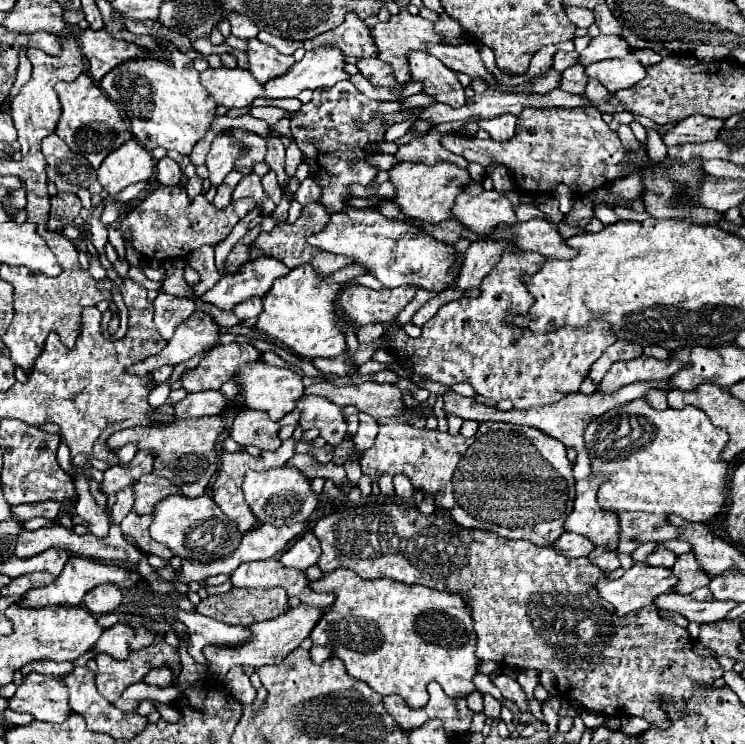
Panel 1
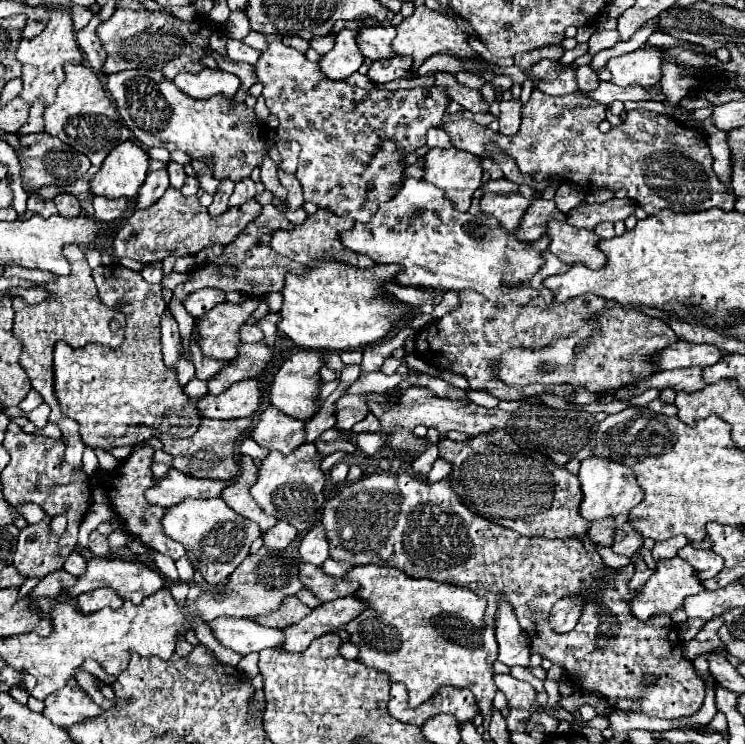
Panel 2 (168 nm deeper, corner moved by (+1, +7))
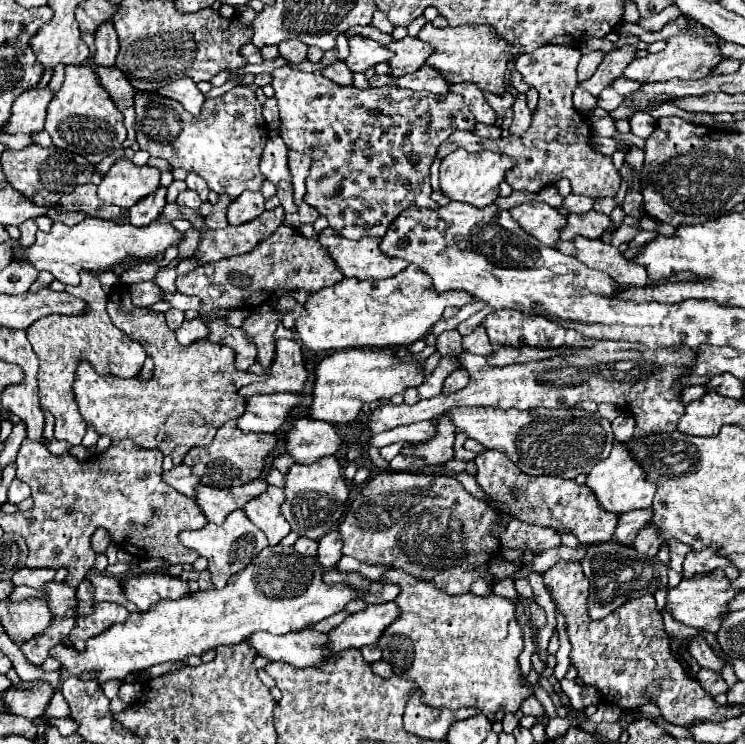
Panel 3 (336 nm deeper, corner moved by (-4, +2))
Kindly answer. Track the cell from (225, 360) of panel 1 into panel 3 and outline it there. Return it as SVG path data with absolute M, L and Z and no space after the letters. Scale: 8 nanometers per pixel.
M278 338L274 350L274 362L268 368L268 378L258 384L250 384L238 390L242 398L274 392L300 392L308 372L304 368L302 350L296 340Z

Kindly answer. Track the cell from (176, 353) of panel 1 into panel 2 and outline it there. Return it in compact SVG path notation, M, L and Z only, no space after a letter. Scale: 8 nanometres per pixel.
M247 299L241 305L221 303L201 317L195 325L199 333L201 351L211 359L231 361L239 355L239 329L247 323L251 313L257 309L259 299Z

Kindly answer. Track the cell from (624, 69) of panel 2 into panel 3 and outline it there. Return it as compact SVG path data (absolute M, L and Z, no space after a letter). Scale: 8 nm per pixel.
M696 26L696 32L680 32L678 36L668 38L668 44L662 52L632 60L626 66L622 76L636 82L668 82L672 78L686 78L686 80L704 78L722 60L722 54L718 52L716 42L718 40L712 32L706 32L702 26Z

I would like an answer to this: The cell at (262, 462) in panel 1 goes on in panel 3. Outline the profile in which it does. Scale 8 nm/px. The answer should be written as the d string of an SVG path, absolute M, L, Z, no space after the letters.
M268 484L266 492L262 492L258 498L252 498L242 508L250 522L254 522L268 536L270 546L276 546L290 532L290 524L280 514L282 498L282 488Z

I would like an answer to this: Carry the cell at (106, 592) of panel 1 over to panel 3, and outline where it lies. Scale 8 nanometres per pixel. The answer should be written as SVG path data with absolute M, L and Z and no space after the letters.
M96 602L96 610L88 616L78 616L76 626L70 632L70 642L76 650L86 646L86 640L104 632L108 626L116 622L124 622L128 618L128 610L114 602Z

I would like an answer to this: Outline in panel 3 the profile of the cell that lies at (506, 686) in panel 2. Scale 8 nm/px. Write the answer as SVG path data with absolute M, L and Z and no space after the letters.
M534 696L526 698L526 702L522 702L522 708L520 710L524 712L524 716L542 716L544 714L542 704Z

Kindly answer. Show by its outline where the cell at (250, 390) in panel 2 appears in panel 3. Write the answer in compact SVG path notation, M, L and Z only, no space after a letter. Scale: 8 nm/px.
M296 394L252 396L246 400L244 414L236 420L238 428L242 432L276 432L292 406L298 406Z

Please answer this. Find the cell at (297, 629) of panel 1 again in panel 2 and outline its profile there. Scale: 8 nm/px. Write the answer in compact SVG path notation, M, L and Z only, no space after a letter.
M341 597L335 601L329 601L317 609L297 625L291 625L289 629L283 629L285 633L285 645L287 651L303 651L311 645L313 639L337 633L339 629L345 629L349 621L359 617L369 605L361 601L359 597Z

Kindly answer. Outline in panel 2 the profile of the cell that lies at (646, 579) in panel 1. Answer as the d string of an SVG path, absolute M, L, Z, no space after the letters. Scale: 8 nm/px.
M673 557L673 559L667 559L667 561L659 561L657 563L657 571L639 589L637 597L631 601L631 609L633 609L633 615L637 619L641 619L641 621L647 621L649 617L655 617L659 613L671 615L675 609L683 607L683 601L689 595L697 595L701 591L705 591L705 587L701 583L701 579L697 577L697 569L691 567L687 561L683 561L681 557Z

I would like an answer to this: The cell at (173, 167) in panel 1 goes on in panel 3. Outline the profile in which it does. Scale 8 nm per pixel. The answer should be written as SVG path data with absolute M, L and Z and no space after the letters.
M160 186L152 196L142 198L142 202L134 204L128 212L130 212L130 222L134 226L148 226L150 222L154 222L162 210L166 206L166 188Z

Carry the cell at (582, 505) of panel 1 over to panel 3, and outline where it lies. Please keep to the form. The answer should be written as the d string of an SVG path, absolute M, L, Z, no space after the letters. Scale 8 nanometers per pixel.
M616 442L616 448L610 452L610 456L602 462L598 462L588 478L586 478L586 486L596 494L598 504L602 506L602 510L606 512L614 512L614 514L624 514L630 510L642 510L642 508L650 508L652 506L652 498L654 498L654 484L648 484L644 478L642 468L634 462L634 458L628 454L626 446Z

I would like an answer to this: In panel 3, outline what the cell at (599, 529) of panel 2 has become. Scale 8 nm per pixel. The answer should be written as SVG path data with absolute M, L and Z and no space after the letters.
M632 510L632 512L626 512L626 514L620 514L618 518L618 526L616 526L616 534L614 534L614 540L616 542L622 542L624 546L630 544L636 536L636 532L646 526L652 518L652 510Z

